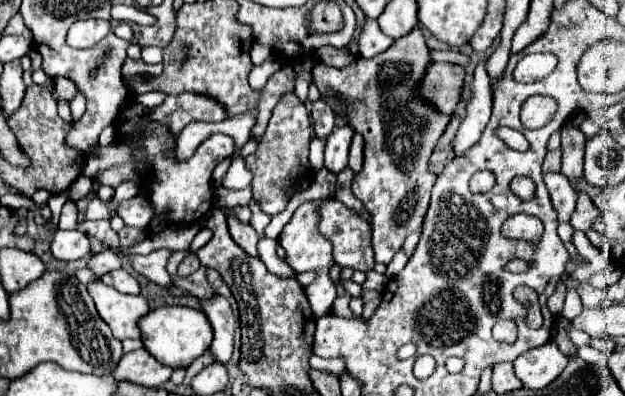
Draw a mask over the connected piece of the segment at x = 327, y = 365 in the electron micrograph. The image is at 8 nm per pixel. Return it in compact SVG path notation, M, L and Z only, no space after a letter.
M311 355L309 363L311 363L313 369L327 371L327 373L333 373L333 375L337 375L337 377L343 375L343 367L345 367L345 365L343 365L343 359L321 359L321 357L317 357L317 355Z

